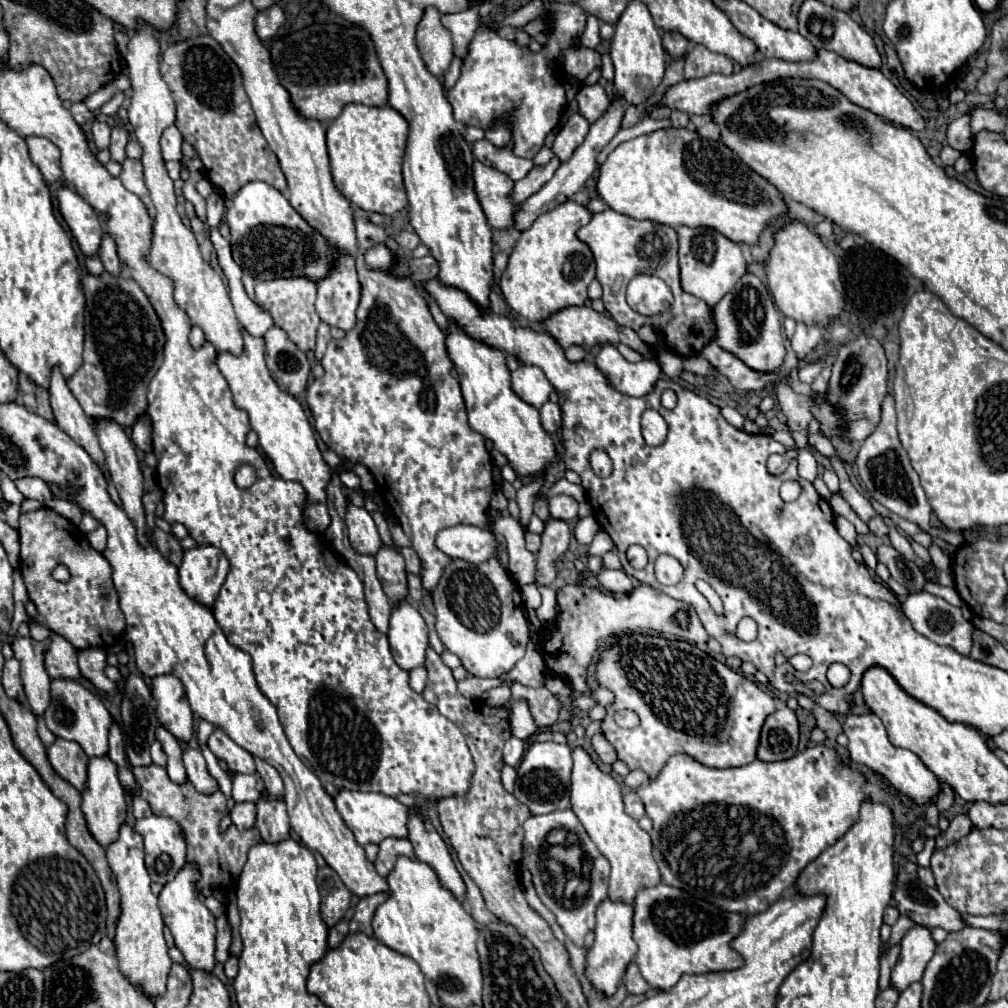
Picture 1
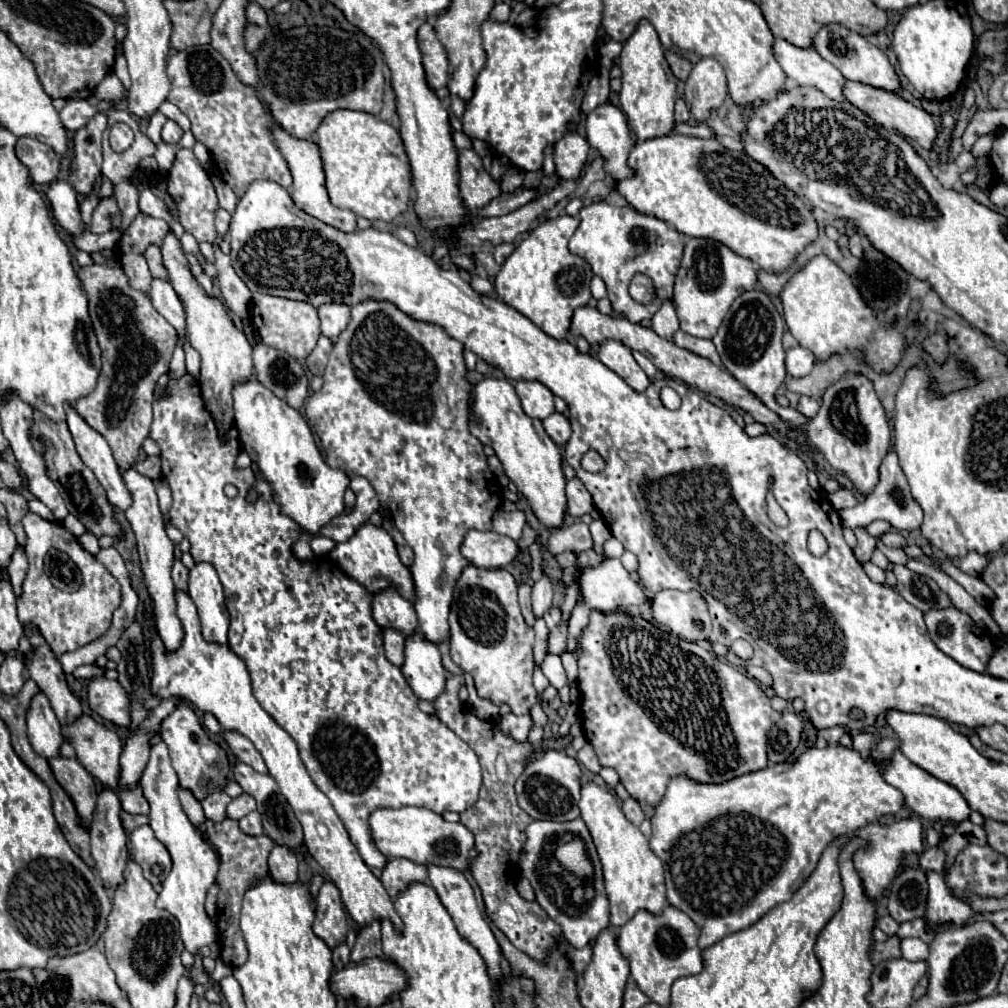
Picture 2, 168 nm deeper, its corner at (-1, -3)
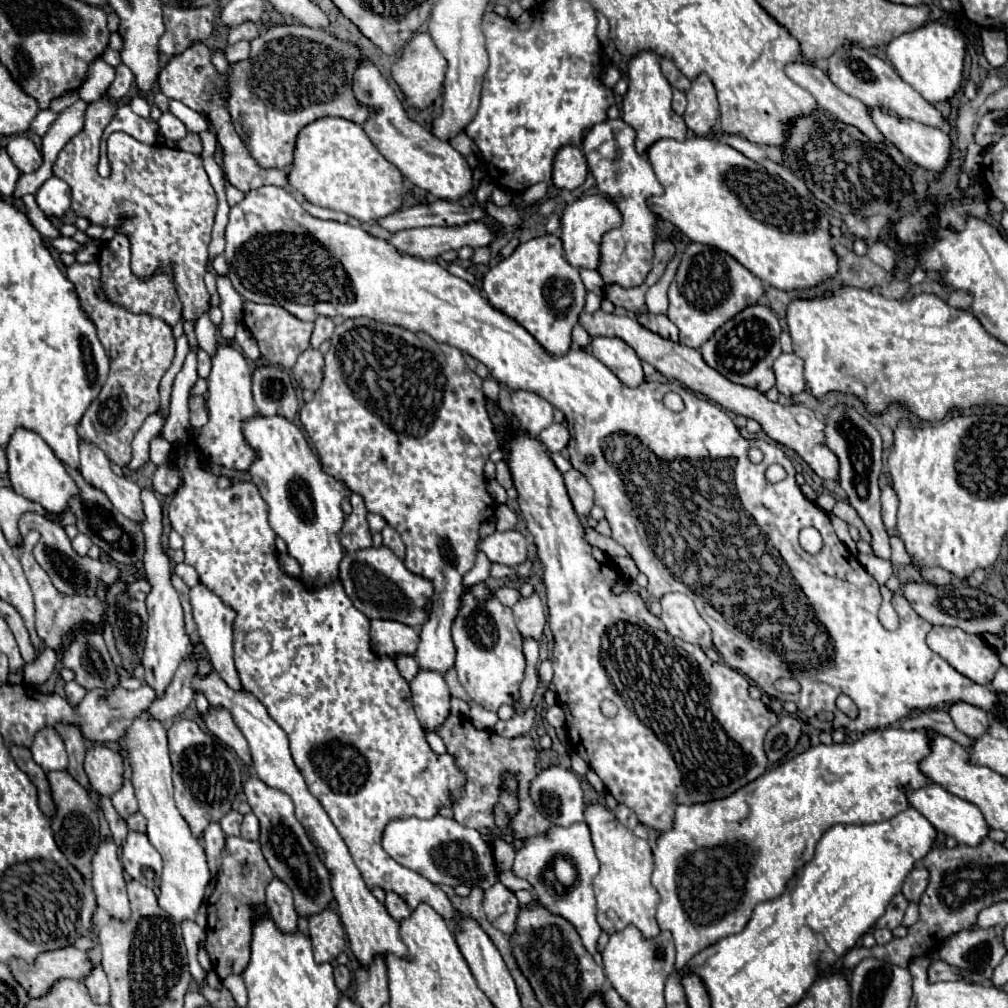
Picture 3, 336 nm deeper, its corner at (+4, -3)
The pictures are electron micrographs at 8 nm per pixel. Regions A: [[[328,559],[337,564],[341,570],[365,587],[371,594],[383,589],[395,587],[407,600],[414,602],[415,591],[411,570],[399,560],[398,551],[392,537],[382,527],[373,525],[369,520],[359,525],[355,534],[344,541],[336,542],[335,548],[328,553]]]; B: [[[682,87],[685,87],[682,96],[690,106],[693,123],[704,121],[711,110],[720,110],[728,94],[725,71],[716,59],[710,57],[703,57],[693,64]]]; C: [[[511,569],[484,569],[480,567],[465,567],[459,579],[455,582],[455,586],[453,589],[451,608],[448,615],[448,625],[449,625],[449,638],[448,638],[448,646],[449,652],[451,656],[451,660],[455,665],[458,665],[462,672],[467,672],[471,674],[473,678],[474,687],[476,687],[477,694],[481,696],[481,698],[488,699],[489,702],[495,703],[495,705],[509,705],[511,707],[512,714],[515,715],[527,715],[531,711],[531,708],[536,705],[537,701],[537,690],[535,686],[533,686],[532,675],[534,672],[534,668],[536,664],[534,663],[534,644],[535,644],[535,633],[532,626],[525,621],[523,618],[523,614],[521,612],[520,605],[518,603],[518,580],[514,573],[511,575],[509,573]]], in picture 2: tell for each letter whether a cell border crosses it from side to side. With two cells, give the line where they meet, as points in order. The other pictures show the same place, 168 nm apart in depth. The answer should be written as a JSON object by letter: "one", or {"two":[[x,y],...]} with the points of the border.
{"A":"one","B":"one","C":"one"}

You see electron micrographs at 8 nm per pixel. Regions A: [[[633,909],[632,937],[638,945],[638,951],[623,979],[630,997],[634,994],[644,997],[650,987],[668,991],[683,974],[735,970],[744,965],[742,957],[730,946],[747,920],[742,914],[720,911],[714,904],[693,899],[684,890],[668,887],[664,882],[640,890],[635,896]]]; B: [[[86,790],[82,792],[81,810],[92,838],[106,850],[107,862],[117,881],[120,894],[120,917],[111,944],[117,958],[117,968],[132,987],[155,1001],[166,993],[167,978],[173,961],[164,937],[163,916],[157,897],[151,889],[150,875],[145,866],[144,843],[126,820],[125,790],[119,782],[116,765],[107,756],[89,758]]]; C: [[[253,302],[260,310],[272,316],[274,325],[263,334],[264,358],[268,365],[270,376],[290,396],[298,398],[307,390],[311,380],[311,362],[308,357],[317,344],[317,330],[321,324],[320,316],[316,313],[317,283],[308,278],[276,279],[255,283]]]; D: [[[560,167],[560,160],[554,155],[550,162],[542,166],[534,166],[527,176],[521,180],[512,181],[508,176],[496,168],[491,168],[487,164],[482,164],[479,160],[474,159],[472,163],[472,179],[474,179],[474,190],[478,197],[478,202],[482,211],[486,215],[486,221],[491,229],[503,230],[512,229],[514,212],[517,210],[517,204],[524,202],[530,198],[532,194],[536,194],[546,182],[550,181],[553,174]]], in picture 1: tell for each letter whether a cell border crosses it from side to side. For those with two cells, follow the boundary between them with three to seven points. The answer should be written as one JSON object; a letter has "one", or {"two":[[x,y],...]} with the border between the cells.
{"A":{"two":[[635,961],[634,963],[639,970],[639,974],[650,986]]},"B":{"two":[[125,823],[118,830],[117,838],[105,849]]},"C":{"two":[[273,325],[279,327],[301,350],[308,354]]},"D":{"two":[[514,181],[508,198],[516,205]]}}

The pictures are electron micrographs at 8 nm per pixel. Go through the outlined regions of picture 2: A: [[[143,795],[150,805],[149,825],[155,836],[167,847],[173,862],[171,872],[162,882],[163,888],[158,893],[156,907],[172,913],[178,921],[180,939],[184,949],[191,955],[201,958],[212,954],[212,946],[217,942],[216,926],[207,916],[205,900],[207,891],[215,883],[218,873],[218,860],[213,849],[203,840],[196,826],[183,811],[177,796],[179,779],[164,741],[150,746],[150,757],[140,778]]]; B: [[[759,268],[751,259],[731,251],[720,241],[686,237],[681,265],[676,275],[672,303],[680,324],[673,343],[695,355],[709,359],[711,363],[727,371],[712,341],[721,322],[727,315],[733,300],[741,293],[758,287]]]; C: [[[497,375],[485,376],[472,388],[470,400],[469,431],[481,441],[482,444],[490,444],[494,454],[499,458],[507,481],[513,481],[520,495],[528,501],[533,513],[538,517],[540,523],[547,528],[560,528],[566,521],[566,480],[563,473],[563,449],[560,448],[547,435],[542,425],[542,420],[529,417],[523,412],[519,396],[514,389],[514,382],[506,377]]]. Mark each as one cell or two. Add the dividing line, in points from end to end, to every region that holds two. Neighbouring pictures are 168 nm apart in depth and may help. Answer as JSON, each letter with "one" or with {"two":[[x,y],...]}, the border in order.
{"A":"one","B":{"two":[[680,330],[693,336],[711,339]]},"C":"one"}

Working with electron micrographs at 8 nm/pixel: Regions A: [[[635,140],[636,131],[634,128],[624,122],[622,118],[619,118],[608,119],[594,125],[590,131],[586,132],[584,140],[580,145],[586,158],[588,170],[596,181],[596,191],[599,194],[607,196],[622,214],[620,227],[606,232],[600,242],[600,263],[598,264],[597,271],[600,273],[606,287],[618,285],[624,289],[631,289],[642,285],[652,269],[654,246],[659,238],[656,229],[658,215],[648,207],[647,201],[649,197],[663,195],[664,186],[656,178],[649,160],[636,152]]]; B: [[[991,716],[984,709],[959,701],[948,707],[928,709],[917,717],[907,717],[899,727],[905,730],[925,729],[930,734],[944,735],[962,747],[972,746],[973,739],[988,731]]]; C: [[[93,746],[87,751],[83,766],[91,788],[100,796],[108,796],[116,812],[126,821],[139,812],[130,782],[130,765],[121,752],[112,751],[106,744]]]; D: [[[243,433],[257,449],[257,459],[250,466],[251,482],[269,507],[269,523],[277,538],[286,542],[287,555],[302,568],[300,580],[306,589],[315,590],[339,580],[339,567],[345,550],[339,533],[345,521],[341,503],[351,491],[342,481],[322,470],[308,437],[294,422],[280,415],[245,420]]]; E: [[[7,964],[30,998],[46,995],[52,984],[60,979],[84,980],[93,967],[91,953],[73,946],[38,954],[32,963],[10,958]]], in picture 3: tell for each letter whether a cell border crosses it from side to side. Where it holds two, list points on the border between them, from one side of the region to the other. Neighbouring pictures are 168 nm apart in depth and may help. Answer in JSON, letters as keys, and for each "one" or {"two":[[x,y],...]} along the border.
{"A":"one","B":{"two":[[947,707],[947,713],[953,724],[972,740]]},"C":{"two":[[124,759],[124,780],[117,791],[109,797]]},"D":"one","E":"one"}

